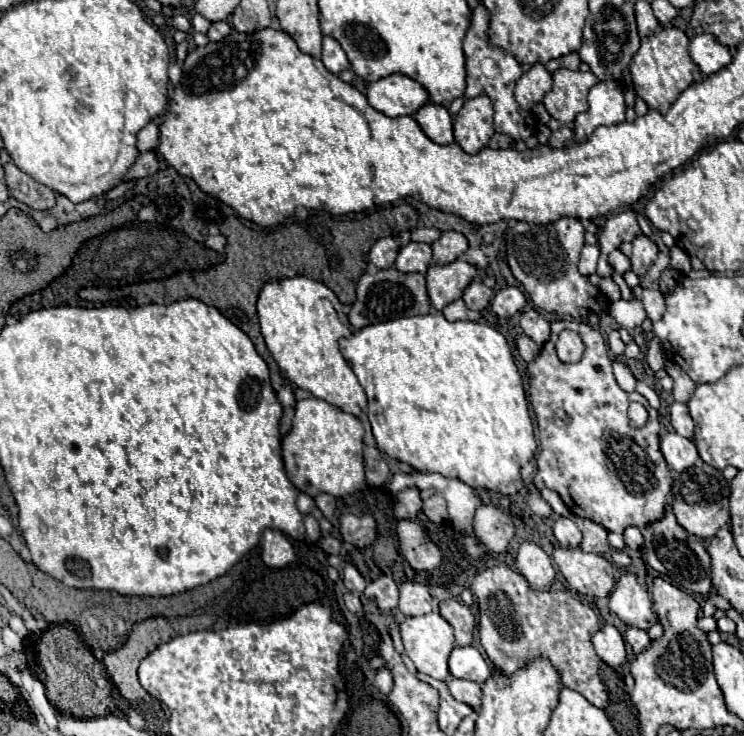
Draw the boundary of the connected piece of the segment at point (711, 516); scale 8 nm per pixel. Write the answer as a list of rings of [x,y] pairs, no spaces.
[[[702,460],[678,474],[678,478],[672,484],[672,510],[676,514],[676,520],[682,528],[686,528],[690,534],[698,538],[712,538],[718,528],[728,524],[728,514],[722,510],[722,506],[728,506],[728,500],[728,480],[722,476],[720,470],[708,466]]]

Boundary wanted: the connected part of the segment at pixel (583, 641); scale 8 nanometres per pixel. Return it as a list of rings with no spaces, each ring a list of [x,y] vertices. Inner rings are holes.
[[[498,564],[492,568],[486,568],[484,572],[476,574],[472,582],[472,594],[478,598],[480,608],[480,642],[490,658],[490,662],[506,676],[512,676],[518,670],[524,670],[534,658],[546,658],[560,674],[562,688],[570,688],[580,692],[590,704],[596,708],[606,708],[608,694],[606,688],[598,676],[598,664],[600,658],[594,652],[592,636],[600,628],[598,616],[590,606],[584,606],[580,600],[576,600],[570,592],[560,590],[548,590],[548,592],[534,592],[526,580],[506,564]]]

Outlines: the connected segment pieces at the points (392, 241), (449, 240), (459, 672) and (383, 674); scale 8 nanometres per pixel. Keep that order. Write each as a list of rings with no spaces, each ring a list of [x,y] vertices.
[[[380,238],[372,246],[368,258],[376,268],[390,268],[390,266],[394,266],[394,260],[398,256],[400,246],[402,246],[402,242],[396,238]]]
[[[442,232],[440,240],[432,244],[434,250],[434,264],[444,266],[458,260],[468,248],[468,240],[460,232]]]
[[[456,646],[448,658],[448,668],[454,678],[472,680],[478,684],[486,682],[490,676],[490,666],[474,646]]]
[[[380,668],[374,676],[374,686],[382,692],[382,694],[388,694],[390,688],[392,688],[392,680],[390,680],[390,672],[386,672],[386,668]]]

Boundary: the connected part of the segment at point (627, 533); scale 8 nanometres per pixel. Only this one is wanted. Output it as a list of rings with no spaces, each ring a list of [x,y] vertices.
[[[636,526],[626,528],[622,536],[624,536],[624,542],[628,544],[628,548],[630,548],[630,550],[638,550],[638,548],[642,546],[642,542],[644,542],[642,532],[640,532],[640,528],[636,528]]]

